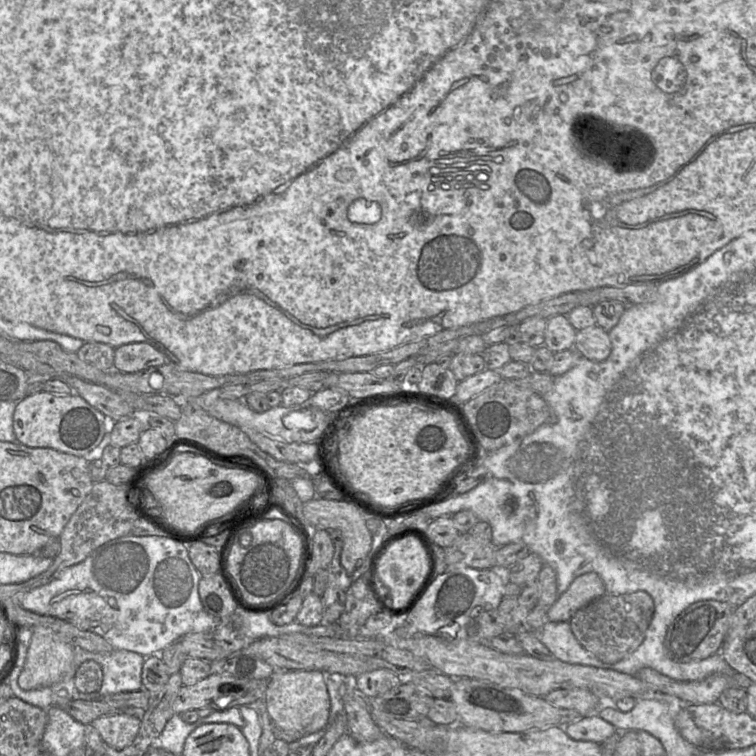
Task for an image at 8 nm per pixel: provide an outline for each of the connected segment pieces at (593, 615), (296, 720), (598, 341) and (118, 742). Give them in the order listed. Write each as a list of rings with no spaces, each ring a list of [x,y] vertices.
[[[647,592],[606,593],[577,611],[569,622],[579,643],[602,662],[611,664],[627,657],[640,646],[654,611],[655,604]]]
[[[317,670],[275,671],[265,694],[268,713],[275,726],[285,732],[309,735],[324,728],[330,714],[330,697],[325,675]]]
[[[597,324],[577,331],[574,349],[588,360],[602,362],[611,353],[609,333]]]
[[[115,714],[97,718],[91,723],[103,742],[116,750],[128,747],[137,736],[141,720],[135,716]]]

